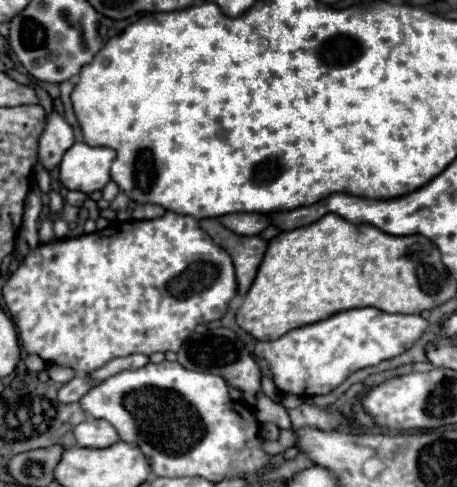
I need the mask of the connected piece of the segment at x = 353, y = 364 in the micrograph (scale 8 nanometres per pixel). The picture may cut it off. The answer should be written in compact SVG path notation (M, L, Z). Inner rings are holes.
M353 308L337 312L325 320L293 328L277 340L257 342L257 358L269 364L271 378L281 394L311 398L329 394L353 372L391 360L409 350L427 330L429 322L419 314L387 314L379 308Z

